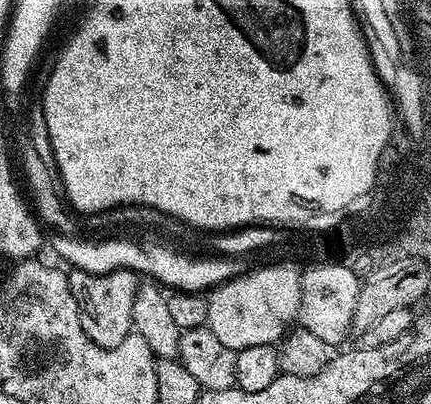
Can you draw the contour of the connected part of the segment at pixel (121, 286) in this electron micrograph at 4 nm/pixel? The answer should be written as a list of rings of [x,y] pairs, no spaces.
[[[76,270],[68,273],[69,290],[81,315],[83,330],[100,348],[114,348],[133,332],[133,307],[139,287],[138,273],[131,270],[115,270],[107,274],[91,274]]]

